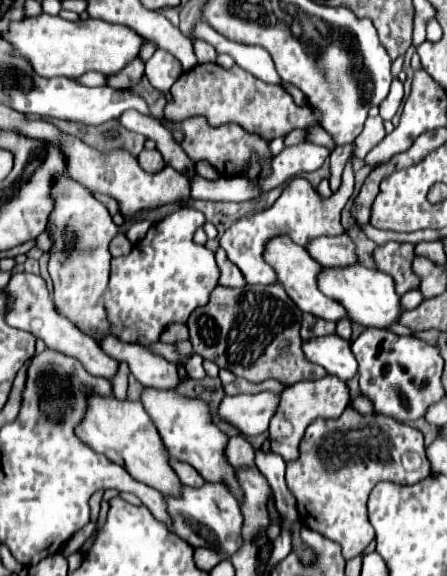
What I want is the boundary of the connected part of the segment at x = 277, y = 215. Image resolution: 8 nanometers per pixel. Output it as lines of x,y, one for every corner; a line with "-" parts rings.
352,157
348,159
344,168
342,185
340,185
338,193
333,193
330,199
318,199
318,193
312,189
312,185
306,179
294,179
286,185
286,189
278,197
278,201
270,209
256,213
252,217
240,219
220,237
220,247
228,253
228,259
234,265
238,265
238,269
242,271
242,275
246,277
248,283
252,283
252,285
254,283
262,283
262,285
276,283
274,269
262,259
264,245
270,237
288,235
288,237
292,237
294,243
306,245
308,241
312,241
314,237
320,237
320,235
344,233
344,227
340,225
340,211
354,191
355,174
352,169

